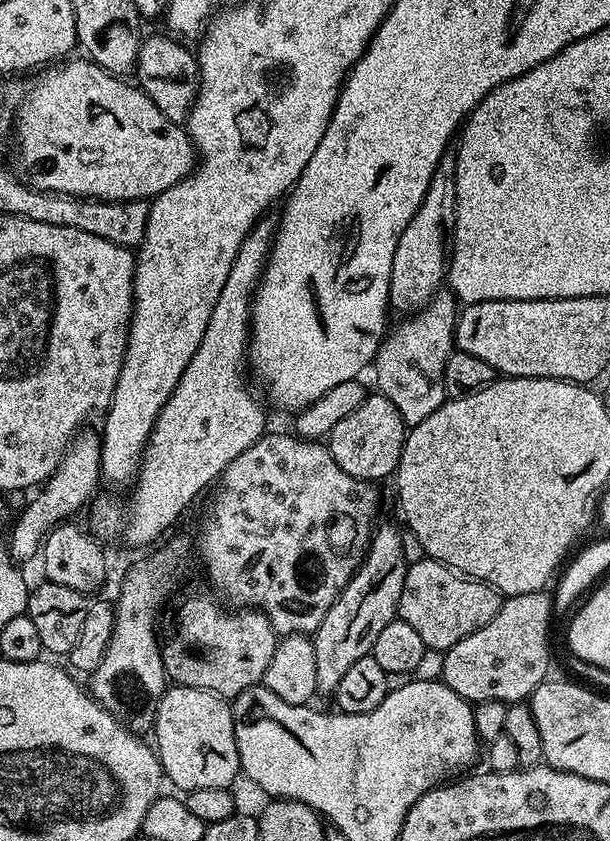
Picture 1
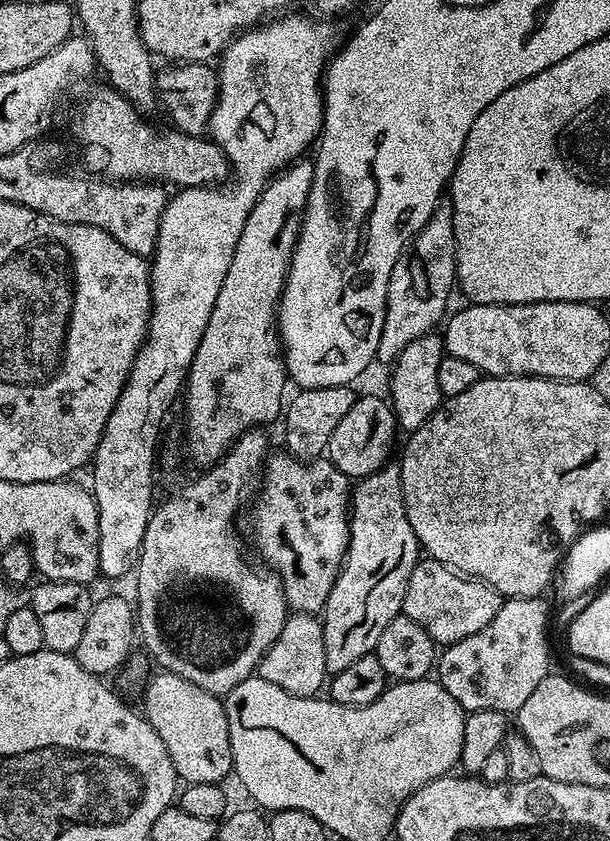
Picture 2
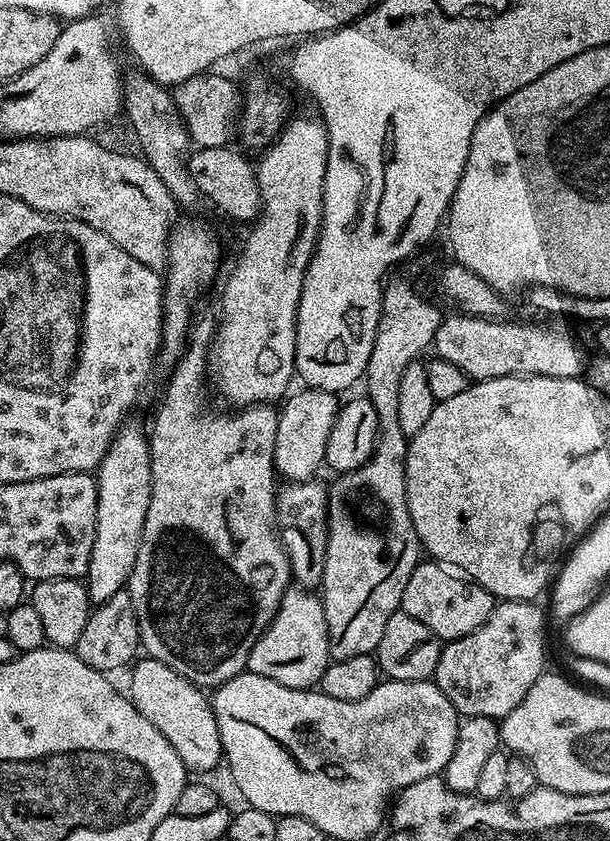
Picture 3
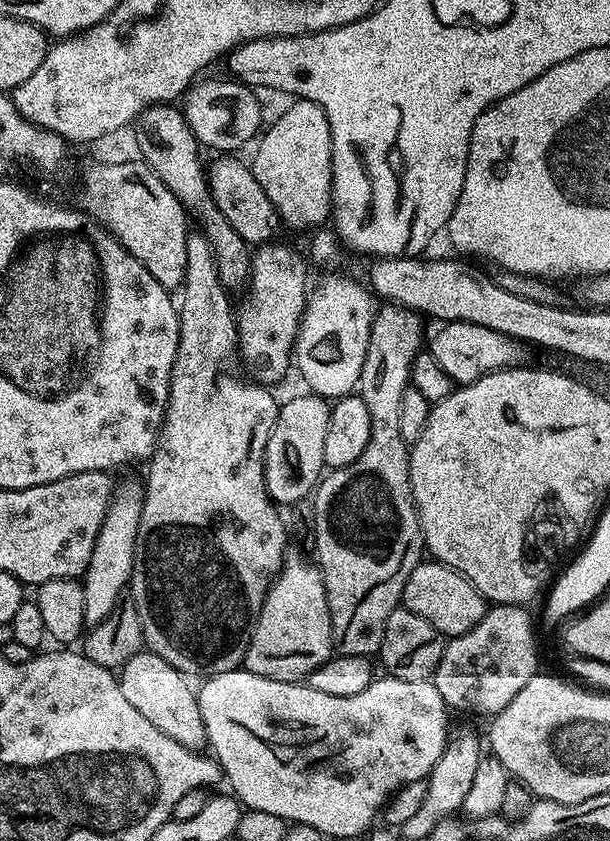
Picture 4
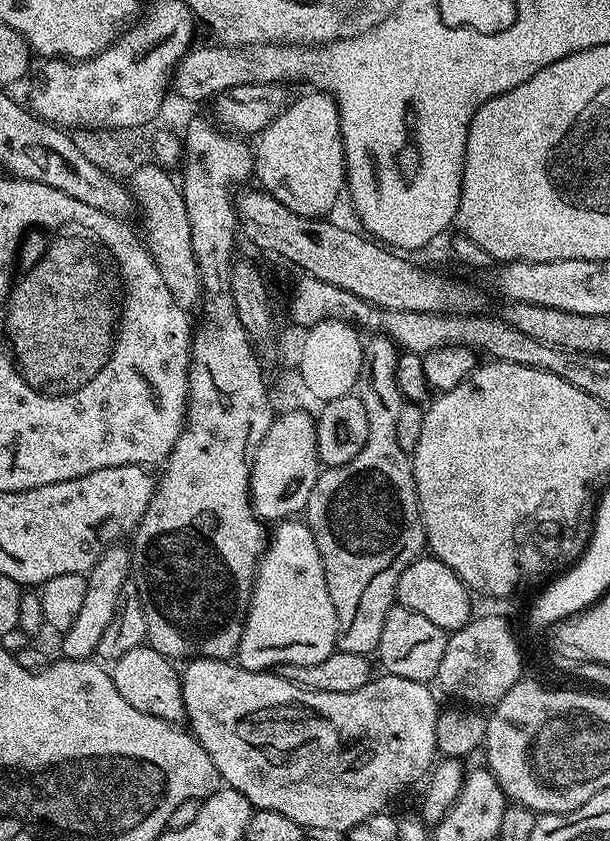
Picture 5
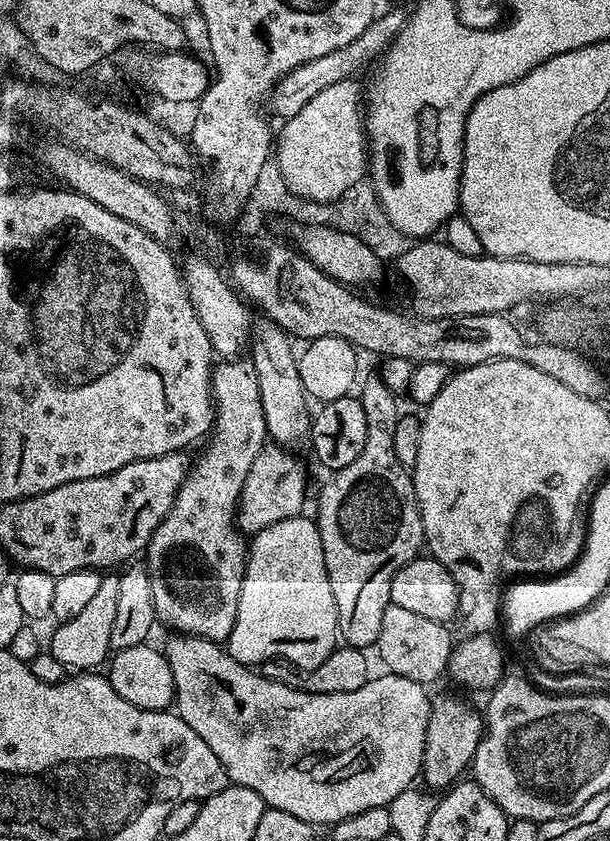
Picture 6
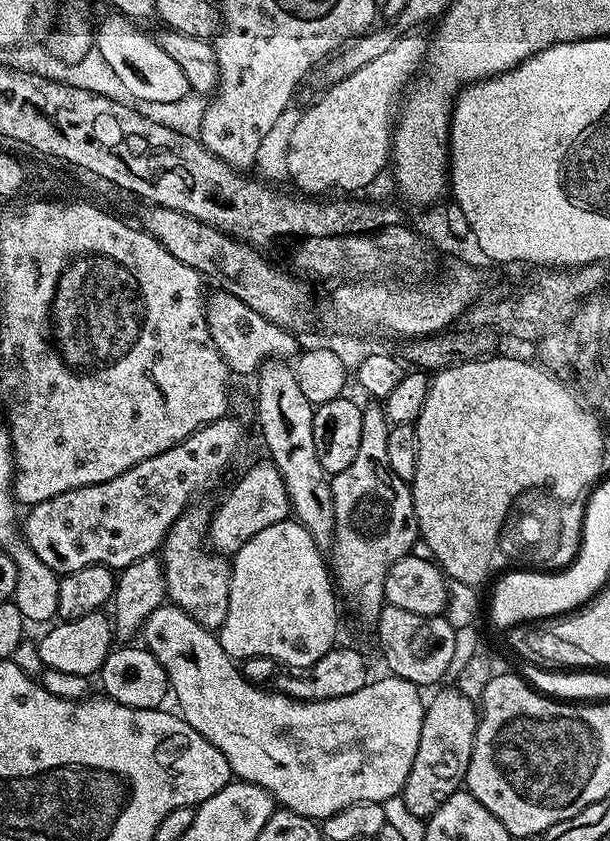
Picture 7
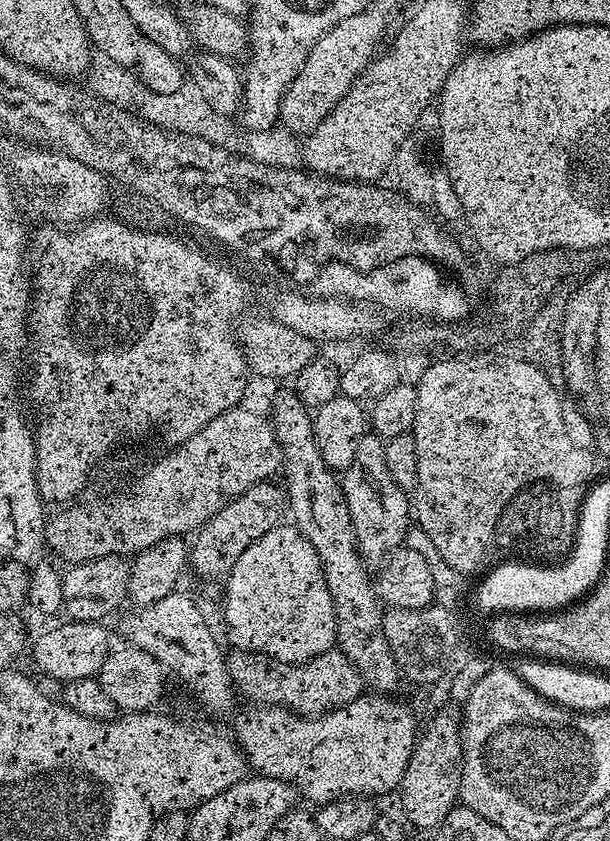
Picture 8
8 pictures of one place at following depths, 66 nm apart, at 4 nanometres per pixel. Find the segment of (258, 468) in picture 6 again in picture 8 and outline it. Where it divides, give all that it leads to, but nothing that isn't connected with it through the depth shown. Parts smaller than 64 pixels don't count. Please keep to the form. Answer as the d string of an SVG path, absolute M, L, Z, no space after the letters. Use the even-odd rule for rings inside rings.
M265 482L250 486L240 496L236 496L214 518L210 518L195 533L190 544L190 568L200 576L205 576L208 580L216 580L227 577L232 571L232 567L242 558L242 554L251 544L258 542L262 534L269 532L271 528L277 527L281 523L286 512L286 496L279 483Z

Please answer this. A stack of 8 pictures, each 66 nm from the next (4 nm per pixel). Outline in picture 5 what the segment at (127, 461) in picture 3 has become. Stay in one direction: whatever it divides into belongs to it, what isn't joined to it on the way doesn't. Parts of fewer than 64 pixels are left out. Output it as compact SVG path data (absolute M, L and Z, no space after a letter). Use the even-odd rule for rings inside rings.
M108 546L104 553L98 558L98 562L87 573L86 598L82 601L82 610L78 610L78 618L62 633L64 640L60 648L69 660L87 660L96 656L96 647L106 631L106 626L114 618L114 614L120 609L120 601L125 595L124 583L129 583L130 569L132 568L132 557L127 547Z

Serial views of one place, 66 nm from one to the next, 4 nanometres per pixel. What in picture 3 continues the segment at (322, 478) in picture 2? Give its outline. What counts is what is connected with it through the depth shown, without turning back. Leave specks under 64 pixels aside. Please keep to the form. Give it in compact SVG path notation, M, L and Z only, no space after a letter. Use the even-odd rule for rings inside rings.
M316 478L293 480L276 493L276 526L280 543L288 556L295 583L309 590L315 589L324 579L328 541L328 488L318 481Z

